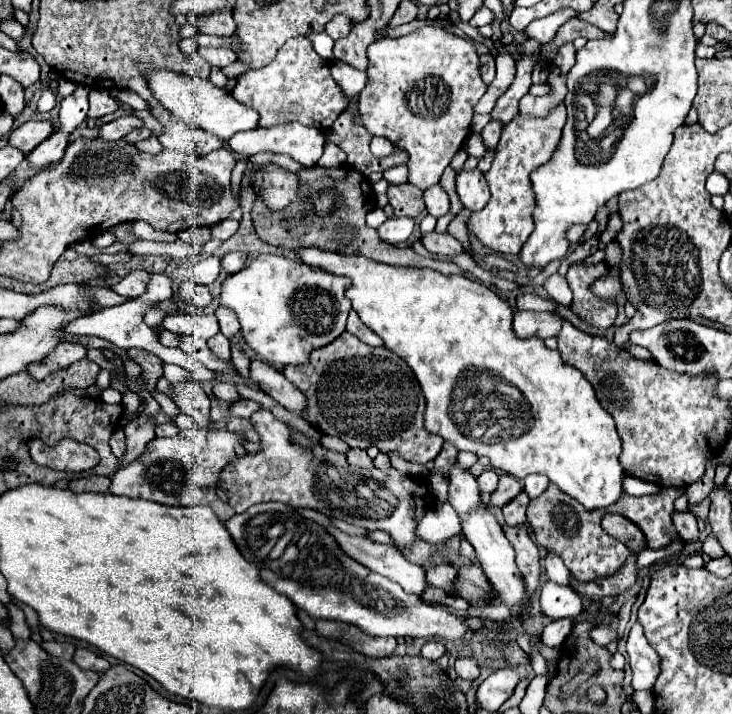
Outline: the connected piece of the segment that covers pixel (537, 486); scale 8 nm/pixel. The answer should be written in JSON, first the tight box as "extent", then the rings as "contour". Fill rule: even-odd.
{"extent":[523,475,549,497],"contour":[[[529,475],[523,479],[523,485],[525,485],[525,493],[533,497],[533,495],[541,495],[547,489],[549,479],[545,475]]]}

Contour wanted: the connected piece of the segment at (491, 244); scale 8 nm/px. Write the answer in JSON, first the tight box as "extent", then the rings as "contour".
{"extent":[467,101,565,255],"contour":[[[561,101],[561,105],[557,105],[557,109],[549,113],[549,117],[521,117],[519,113],[509,125],[503,127],[495,161],[491,169],[485,173],[487,183],[491,185],[491,199],[481,211],[473,211],[467,221],[469,233],[473,233],[491,251],[503,255],[517,255],[527,237],[533,233],[533,209],[537,203],[531,173],[533,169],[539,169],[541,165],[551,161],[561,141],[561,129],[565,125],[565,119],[565,103]]]}

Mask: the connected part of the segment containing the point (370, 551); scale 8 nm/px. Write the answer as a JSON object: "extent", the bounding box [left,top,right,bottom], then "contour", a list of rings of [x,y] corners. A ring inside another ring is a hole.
{"extent":[325,527,427,595],"contour":[[[335,527],[325,529],[349,557],[369,567],[369,571],[399,583],[405,589],[405,593],[421,595],[427,587],[425,569],[421,565],[413,565],[411,561],[407,561],[401,551],[387,545],[379,545],[367,537],[349,537]]]}

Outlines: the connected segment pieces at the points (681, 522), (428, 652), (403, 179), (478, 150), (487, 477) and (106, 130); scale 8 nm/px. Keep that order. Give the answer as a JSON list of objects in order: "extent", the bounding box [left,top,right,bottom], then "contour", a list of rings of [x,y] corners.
[{"extent":[673,511,699,543],"contour":[[[673,511],[673,525],[685,543],[695,541],[699,537],[695,515],[691,515],[689,511]]]},{"extent":[421,641,445,661],"contour":[[[427,641],[427,643],[423,645],[423,649],[421,649],[421,655],[423,655],[425,659],[437,661],[437,659],[441,659],[441,657],[445,655],[445,647],[443,647],[443,643],[439,643],[439,641]]]},{"extent":[383,165,409,183],"contour":[[[401,165],[401,167],[393,167],[393,169],[385,171],[383,178],[389,183],[407,183],[407,175],[409,175],[409,169],[405,165]]]},{"extent":[465,132,487,158],"contour":[[[472,132],[465,142],[465,150],[469,156],[474,156],[476,158],[483,158],[487,153],[487,148],[482,142],[481,134]]]},{"extent":[477,471,499,493],"contour":[[[483,471],[479,477],[477,477],[477,483],[479,483],[479,491],[481,493],[493,493],[497,489],[497,481],[499,481],[499,475],[495,471]]]},{"extent":[99,115,143,141],"contour":[[[123,115],[111,123],[105,123],[101,129],[99,129],[99,137],[105,139],[105,141],[117,141],[117,139],[123,139],[129,131],[137,129],[137,127],[143,127],[143,123],[133,117],[133,115]]]}]

